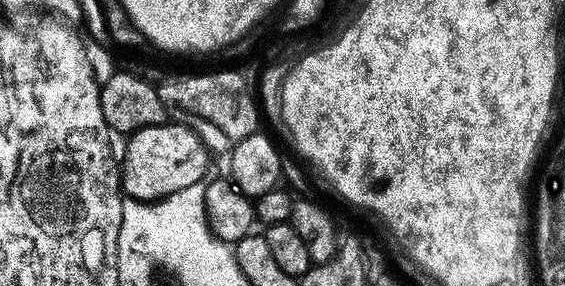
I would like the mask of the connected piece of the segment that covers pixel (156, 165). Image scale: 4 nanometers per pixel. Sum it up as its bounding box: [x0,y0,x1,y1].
[122,120,209,202]

